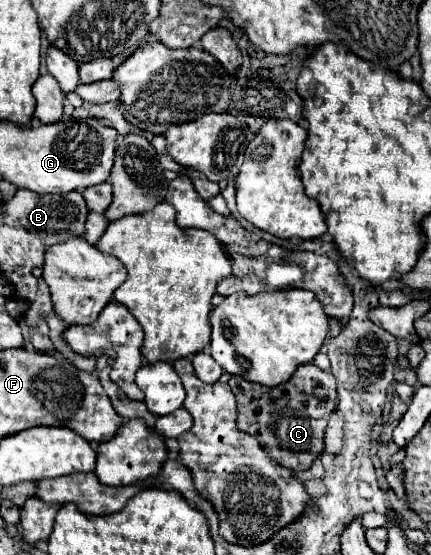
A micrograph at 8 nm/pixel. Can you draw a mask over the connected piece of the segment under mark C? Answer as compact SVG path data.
M302 364L286 384L276 388L248 382L240 376L232 376L228 384L238 402L236 426L254 436L278 464L294 472L308 470L322 454L328 418L336 410L338 392L334 376L314 364Z

